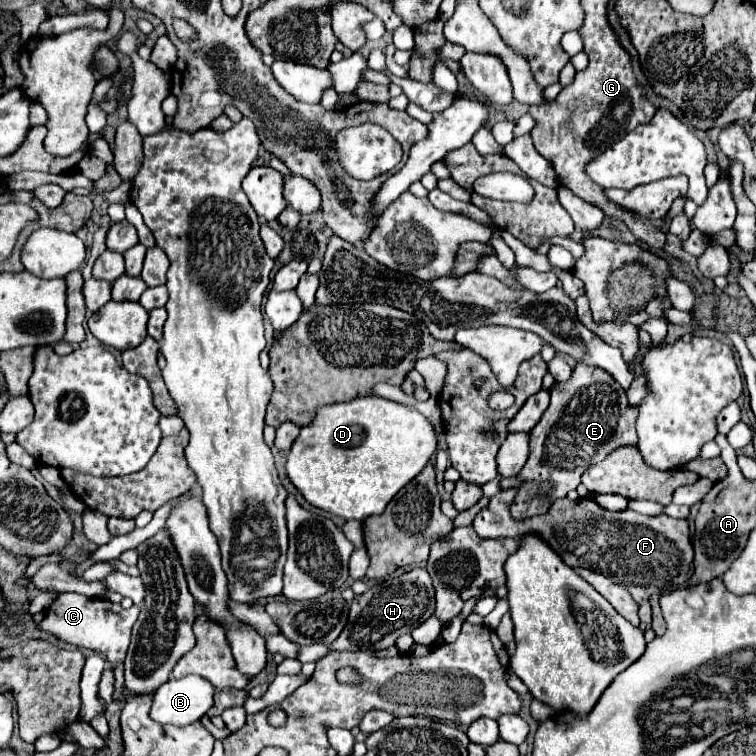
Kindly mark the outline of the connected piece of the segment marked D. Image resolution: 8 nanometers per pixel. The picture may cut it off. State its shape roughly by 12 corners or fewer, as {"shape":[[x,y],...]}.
{"shape":[[321,406],[287,476],[343,520],[381,514],[437,452],[417,408]]}

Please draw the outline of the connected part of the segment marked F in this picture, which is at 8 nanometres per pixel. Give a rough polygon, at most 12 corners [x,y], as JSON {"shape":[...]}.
{"shape":[[501,490],[481,538],[539,532],[573,568],[625,586],[651,624],[651,594],[693,574],[687,520],[555,500],[515,520]]}

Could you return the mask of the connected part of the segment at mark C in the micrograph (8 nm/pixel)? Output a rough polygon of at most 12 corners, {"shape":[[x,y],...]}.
{"shape":[[63,592],[39,628],[123,664],[139,606]]}

